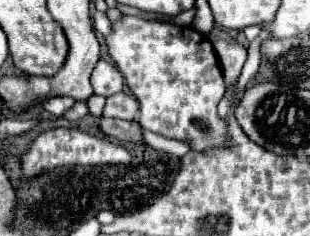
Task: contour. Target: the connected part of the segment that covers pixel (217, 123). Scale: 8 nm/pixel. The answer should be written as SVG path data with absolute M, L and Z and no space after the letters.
M123 16L117 22L111 22L113 34L105 36L107 52L115 62L117 70L123 74L129 90L139 102L139 124L145 130L157 132L167 138L191 142L191 150L203 152L223 144L225 140L225 120L217 116L217 104L225 94L223 74L209 38L193 28L181 28L163 22L149 22L137 16Z

